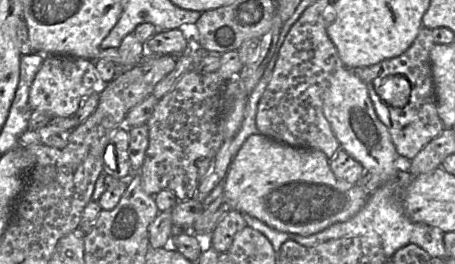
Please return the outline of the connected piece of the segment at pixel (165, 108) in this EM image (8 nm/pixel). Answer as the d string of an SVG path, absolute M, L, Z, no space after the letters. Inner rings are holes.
M186 72L157 103L146 122L149 145L139 171L144 191L155 196L162 189L172 190L178 201L194 198L199 186L197 161L215 158L223 136L224 90L226 80L219 73Z

